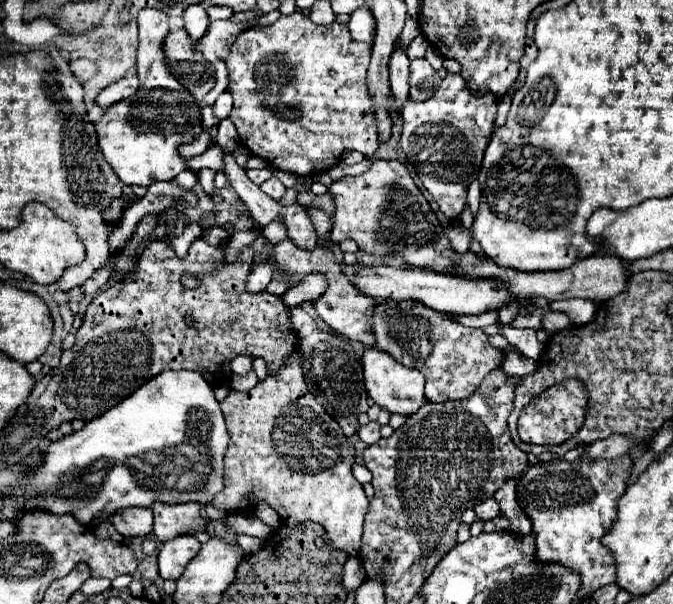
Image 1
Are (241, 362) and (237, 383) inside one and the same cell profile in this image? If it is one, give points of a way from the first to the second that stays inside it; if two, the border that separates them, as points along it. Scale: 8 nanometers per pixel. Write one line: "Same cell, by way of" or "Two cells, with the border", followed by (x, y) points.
Two cells, with the border (233, 374), (244, 376), (247, 375), (249, 372), (252, 372), (253, 370)

